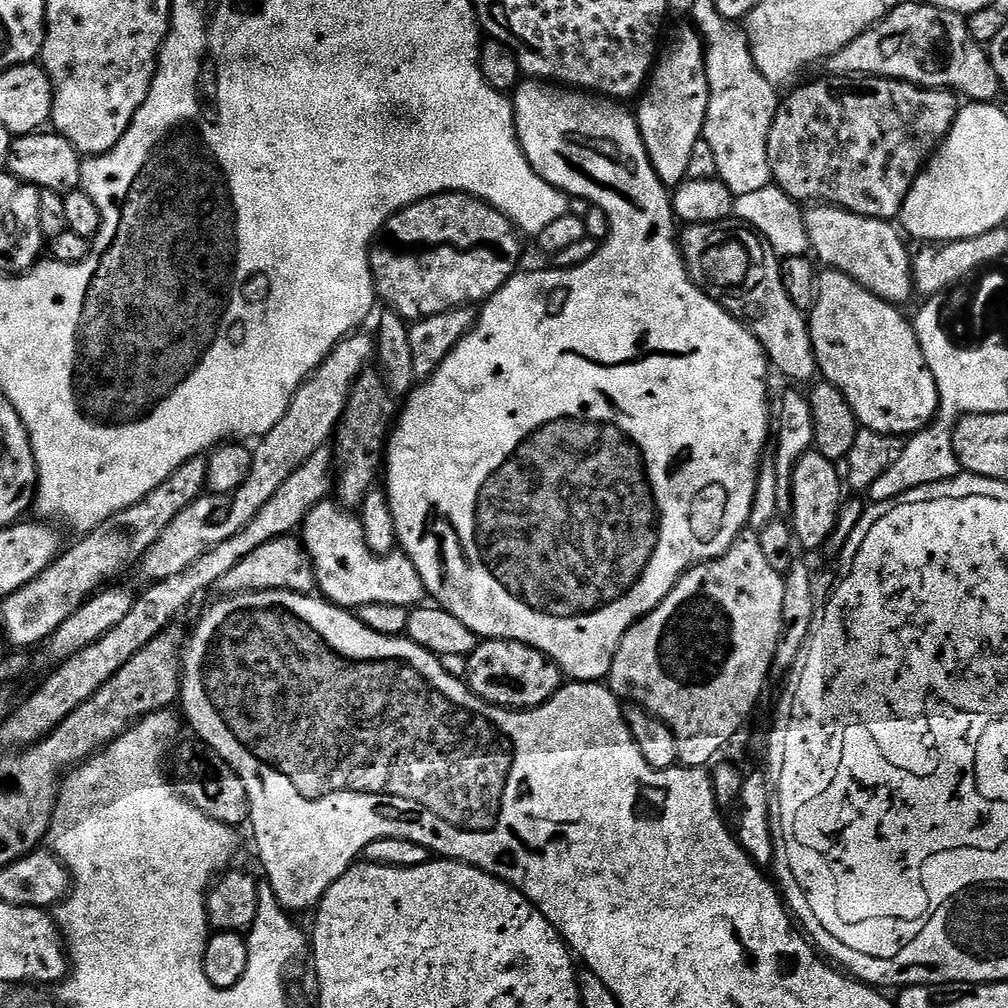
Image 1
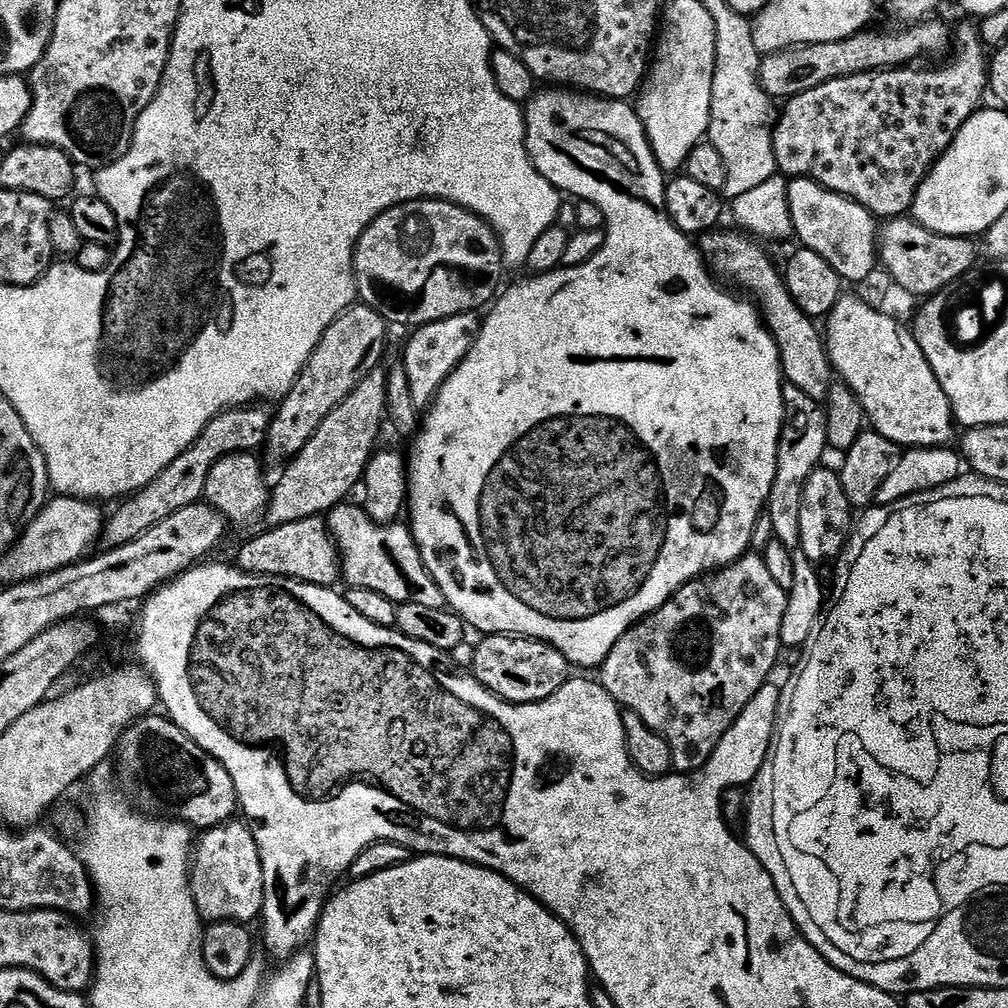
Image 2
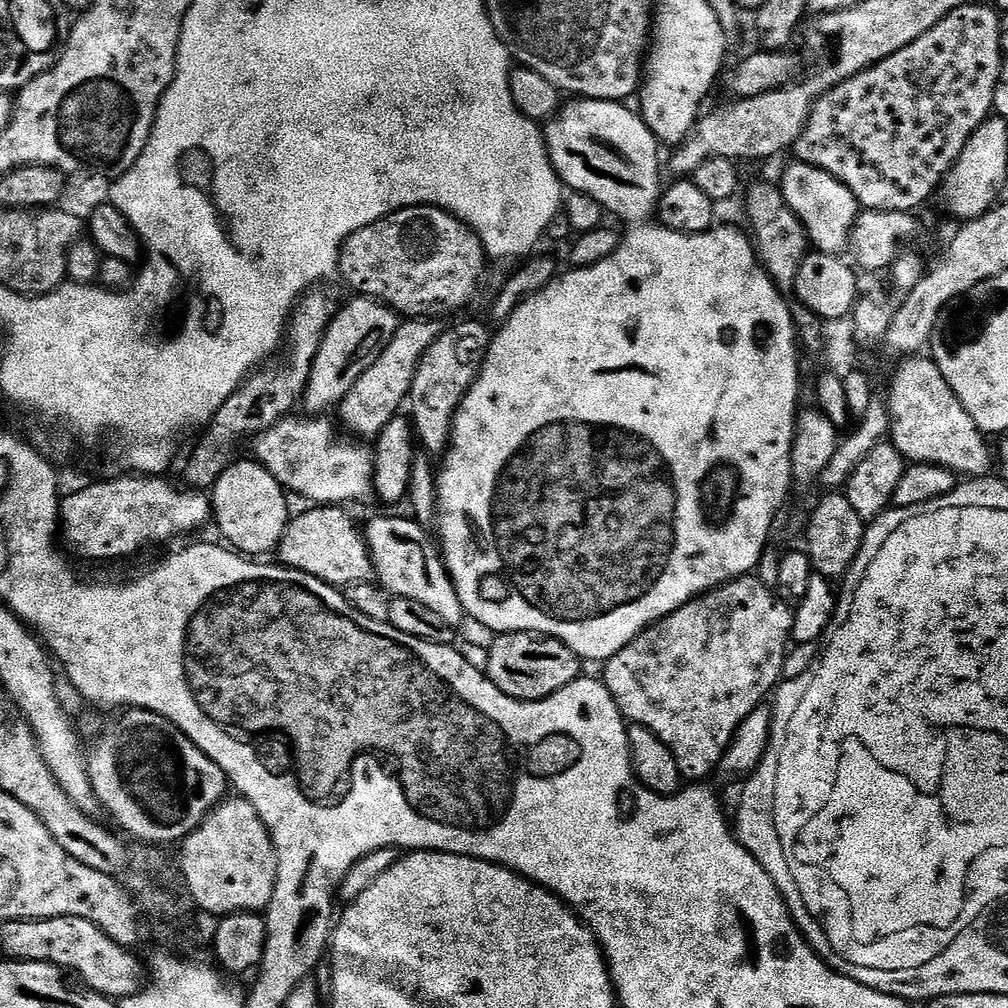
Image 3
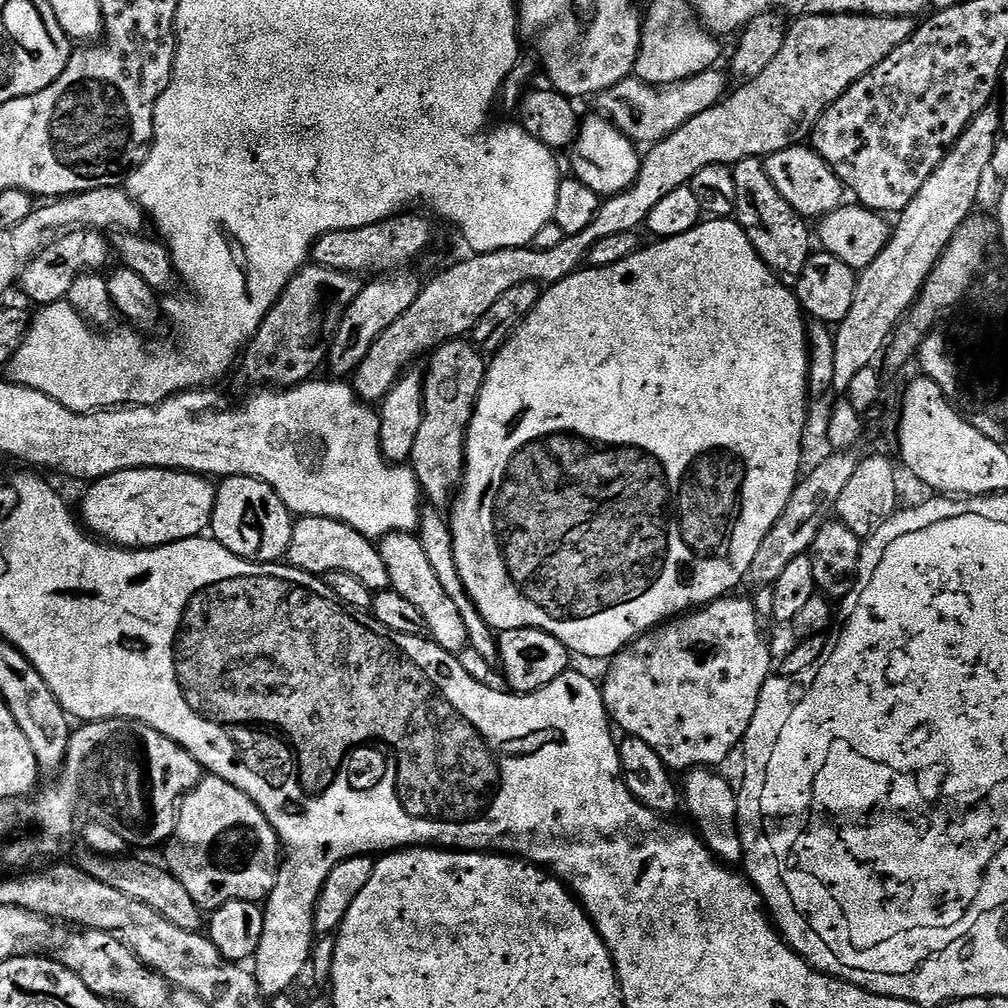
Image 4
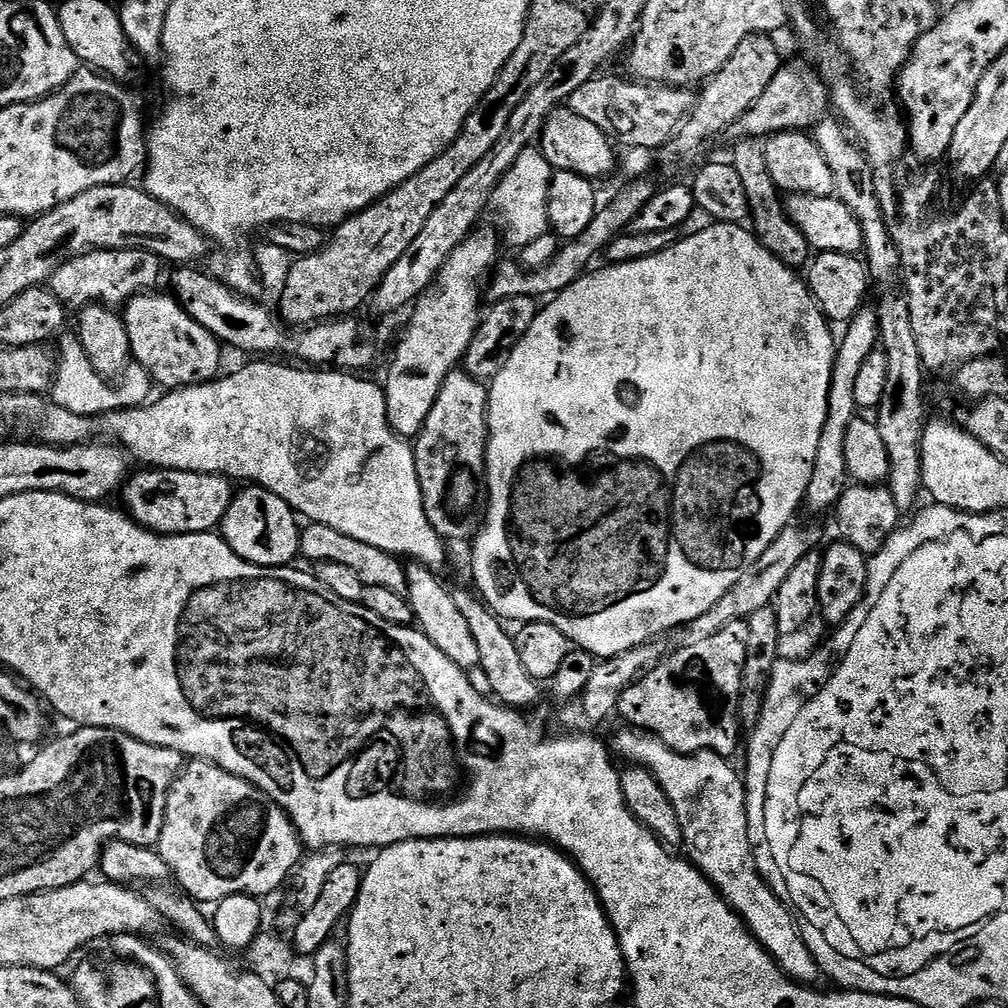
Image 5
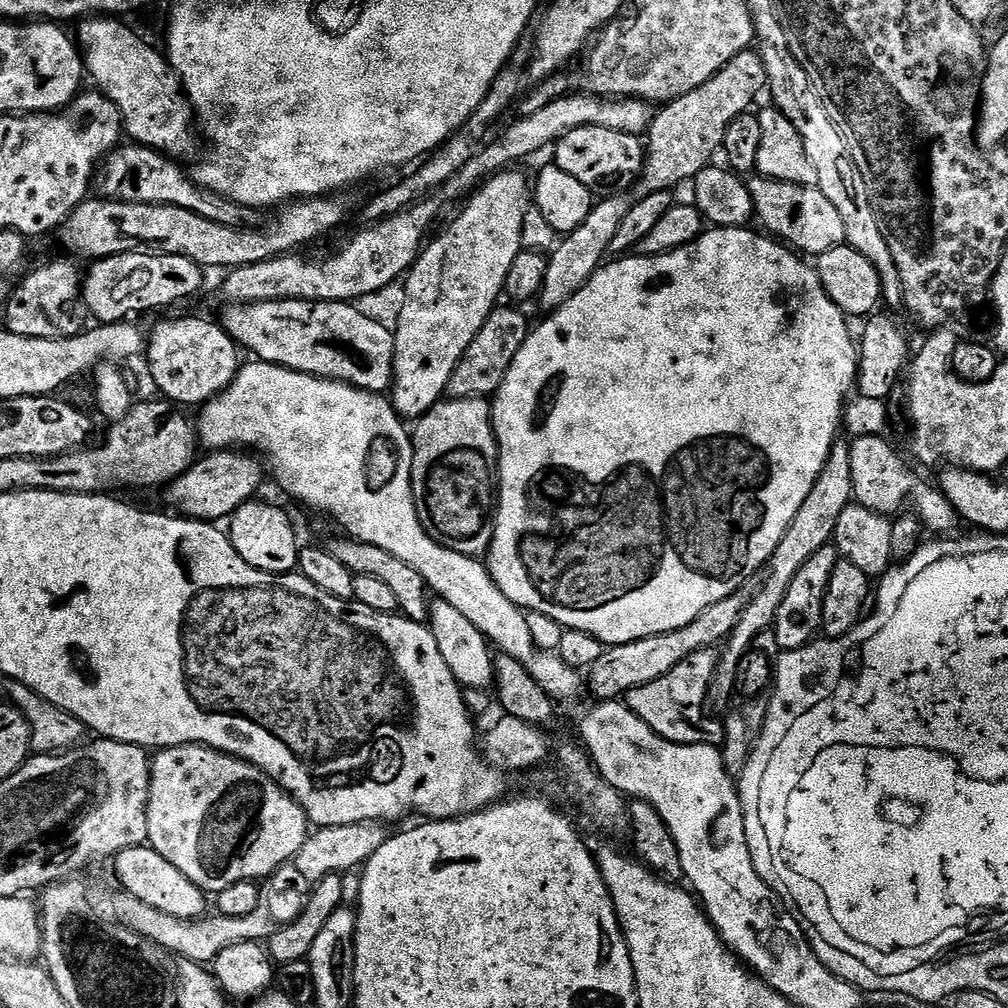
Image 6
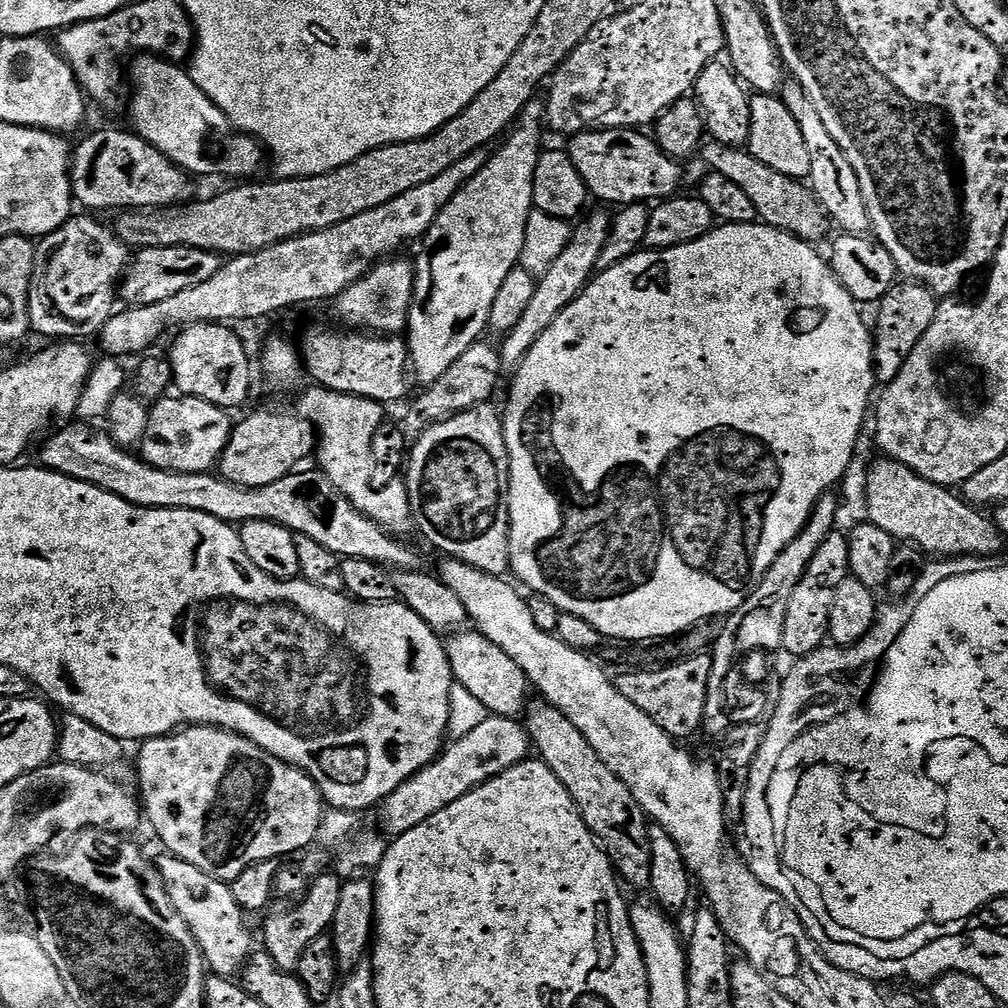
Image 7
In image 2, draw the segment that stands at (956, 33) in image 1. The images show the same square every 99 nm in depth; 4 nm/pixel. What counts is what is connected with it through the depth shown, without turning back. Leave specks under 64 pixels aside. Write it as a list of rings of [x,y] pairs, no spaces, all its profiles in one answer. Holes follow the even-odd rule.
[[[940,18],[923,20],[920,24],[900,26],[897,32],[872,32],[865,30],[854,34],[849,40],[822,42],[821,44],[798,44],[785,52],[768,54],[760,62],[760,85],[773,101],[787,102],[793,96],[814,86],[822,86],[840,76],[856,76],[859,72],[874,72],[890,68],[902,68],[920,62],[923,56],[949,55],[954,39]]]

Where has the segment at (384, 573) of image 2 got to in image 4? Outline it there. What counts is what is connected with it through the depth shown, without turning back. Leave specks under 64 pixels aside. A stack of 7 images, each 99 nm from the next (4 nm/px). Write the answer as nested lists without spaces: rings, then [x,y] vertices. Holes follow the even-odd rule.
[[[392,532],[379,541],[378,547],[390,570],[391,591],[406,598],[406,602],[418,606],[418,610],[422,610],[422,618],[426,618],[428,632],[434,637],[435,643],[453,654],[463,652],[468,647],[466,622],[462,622],[458,606],[454,606],[454,602],[446,598],[446,590],[442,590],[442,585],[438,583],[438,577],[426,558],[419,535],[411,532]]]

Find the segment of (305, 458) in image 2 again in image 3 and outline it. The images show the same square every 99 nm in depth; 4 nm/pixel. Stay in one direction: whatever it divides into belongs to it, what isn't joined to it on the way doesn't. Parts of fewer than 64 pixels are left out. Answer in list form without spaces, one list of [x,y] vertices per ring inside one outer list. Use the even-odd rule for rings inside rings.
[[[405,319],[390,338],[390,342],[374,358],[374,366],[350,386],[350,394],[342,398],[338,405],[340,420],[344,423],[345,433],[364,442],[375,441],[380,431],[405,407],[412,378],[416,373],[422,354],[440,337],[441,325],[435,319]],[[353,432],[353,433],[352,433]],[[361,436],[361,437],[360,437]]]

